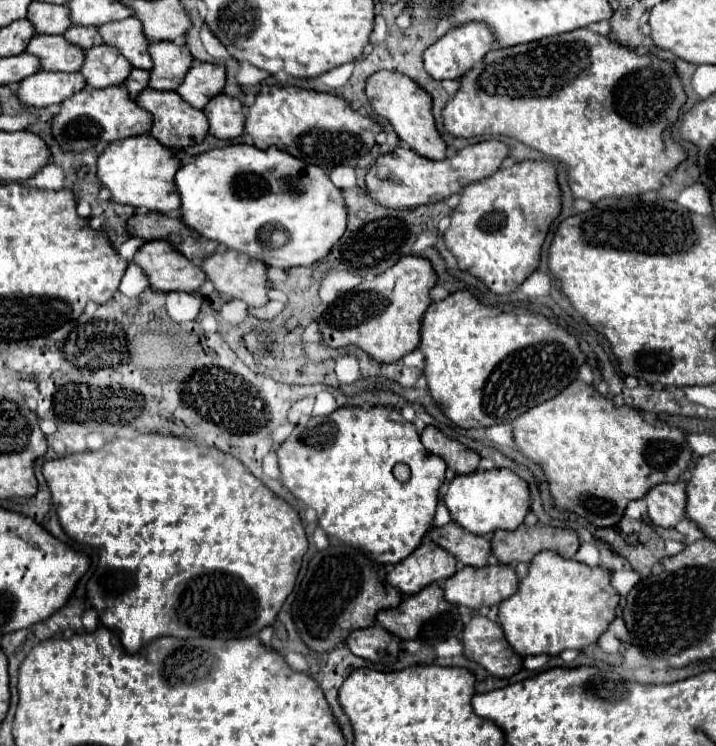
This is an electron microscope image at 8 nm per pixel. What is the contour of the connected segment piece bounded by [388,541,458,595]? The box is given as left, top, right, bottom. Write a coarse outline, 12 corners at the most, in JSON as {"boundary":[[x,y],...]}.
{"boundary":[[436,543],[396,563],[388,583],[414,595],[456,573],[458,561]]}

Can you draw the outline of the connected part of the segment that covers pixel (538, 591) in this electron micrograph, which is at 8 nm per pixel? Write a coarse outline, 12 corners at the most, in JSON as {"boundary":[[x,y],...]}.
{"boundary":[[538,553],[500,625],[522,657],[600,639],[610,571]]}

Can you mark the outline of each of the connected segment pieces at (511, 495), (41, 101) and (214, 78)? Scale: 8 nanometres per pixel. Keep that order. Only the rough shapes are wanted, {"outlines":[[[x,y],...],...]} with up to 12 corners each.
{"outlines":[[[514,471],[456,475],[444,503],[474,535],[512,531],[530,511]],[[38,71],[18,97],[50,107],[86,87],[84,75]],[[194,63],[176,93],[196,109],[222,93],[226,67]]]}

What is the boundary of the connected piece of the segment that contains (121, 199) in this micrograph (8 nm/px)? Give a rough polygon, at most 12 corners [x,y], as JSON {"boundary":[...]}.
{"boundary":[[152,135],[110,143],[98,177],[122,205],[176,213],[174,151]]}

